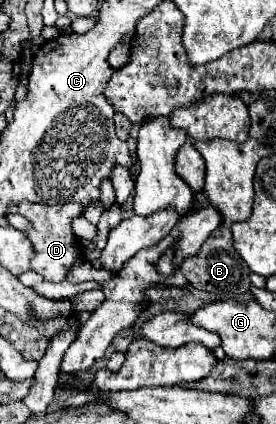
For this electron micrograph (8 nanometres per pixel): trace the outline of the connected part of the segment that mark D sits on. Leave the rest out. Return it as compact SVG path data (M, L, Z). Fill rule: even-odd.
M21 202L19 214L29 220L29 228L25 230L27 238L33 244L35 256L31 258L31 270L41 274L47 282L63 282L65 274L71 270L71 266L83 256L83 246L73 234L71 222L79 216L83 216L83 206L77 202L69 202L67 206L47 206L47 204L31 204L31 202Z

